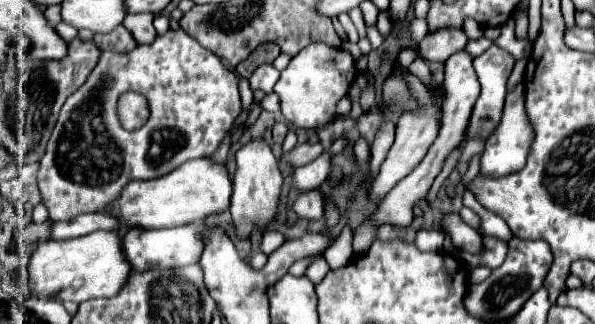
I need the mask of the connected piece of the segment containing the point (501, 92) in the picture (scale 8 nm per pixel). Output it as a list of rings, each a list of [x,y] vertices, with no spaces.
[[[492,45],[488,51],[474,59],[474,71],[482,85],[482,93],[470,117],[468,139],[488,139],[488,135],[496,129],[506,97],[506,79],[512,73],[514,63],[516,59],[498,45]]]

